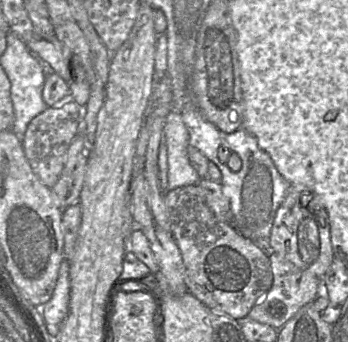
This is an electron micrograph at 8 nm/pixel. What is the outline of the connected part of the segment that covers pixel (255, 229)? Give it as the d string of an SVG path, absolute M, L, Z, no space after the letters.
M240 127L232 133L221 132L221 136L223 143L237 153L242 162L237 172L231 171L226 163L214 163L221 172L222 191L230 202L231 225L252 242L269 241L276 211L290 184L279 173L269 154L259 147L257 139L244 128Z

